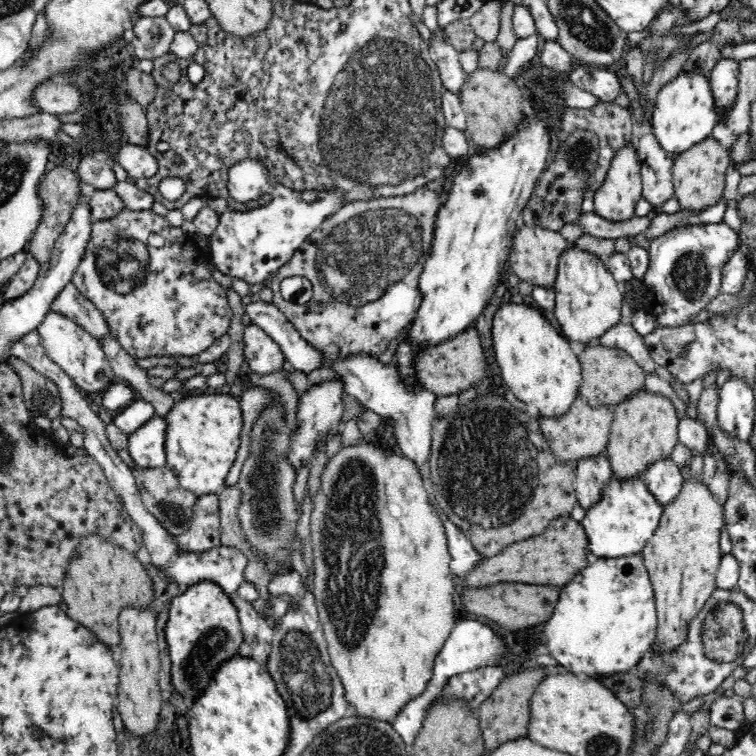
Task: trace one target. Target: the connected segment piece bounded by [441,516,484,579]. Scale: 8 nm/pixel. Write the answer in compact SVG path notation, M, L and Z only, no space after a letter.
M441 516L448 535L448 550L452 555L449 562L449 569L456 577L464 579L474 568L480 566L484 559L481 554L473 547L470 539L464 531L460 531L446 516Z

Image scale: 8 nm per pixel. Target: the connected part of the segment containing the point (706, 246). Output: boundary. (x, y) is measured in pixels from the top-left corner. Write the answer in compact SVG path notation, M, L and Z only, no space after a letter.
M723 220L719 223L701 223L674 227L651 240L648 248L649 265L639 280L642 287L642 310L658 318L660 326L686 324L686 318L704 309L708 300L720 292L721 272L724 263L738 249L739 236L730 224Z

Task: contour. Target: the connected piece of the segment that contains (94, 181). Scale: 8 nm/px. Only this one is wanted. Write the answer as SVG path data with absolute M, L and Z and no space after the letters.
M84 155L78 158L77 164L80 179L91 184L95 189L112 190L118 180L112 169L112 163L103 157Z

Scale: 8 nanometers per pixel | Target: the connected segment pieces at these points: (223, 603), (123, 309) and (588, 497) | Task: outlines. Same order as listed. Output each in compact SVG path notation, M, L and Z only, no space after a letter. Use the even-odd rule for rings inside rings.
M201 580L190 586L182 587L179 591L180 595L176 595L176 598L171 602L169 619L165 626L165 637L169 646L171 660L171 682L183 696L184 694L196 696L211 681L211 676L218 668L218 665L239 652L243 637L242 623L240 623L236 605L232 603L229 595L225 593L218 583Z
M125 206L108 220L93 219L89 243L71 283L104 313L111 336L134 358L176 354L190 357L206 350L229 330L232 309L226 291L212 277L210 266L192 242L192 236L182 232L180 227L174 227L165 215L158 215L152 209L135 211ZM150 234L162 236L164 246L151 246L148 243Z
M605 451L592 458L580 458L577 462L575 492L578 503L585 510L600 500L612 473L609 456Z

